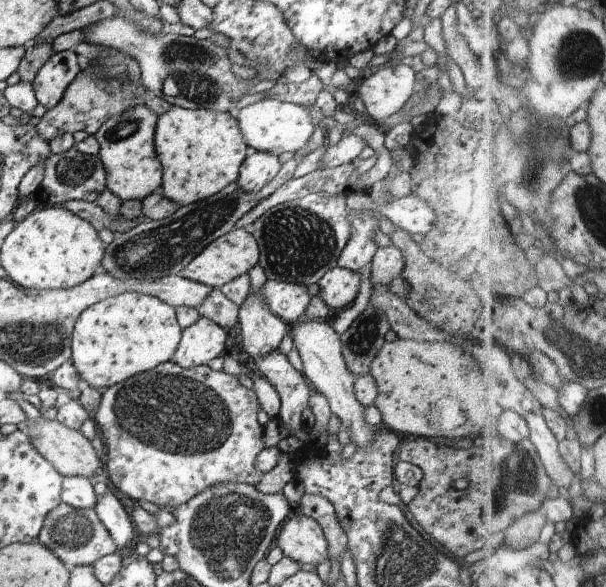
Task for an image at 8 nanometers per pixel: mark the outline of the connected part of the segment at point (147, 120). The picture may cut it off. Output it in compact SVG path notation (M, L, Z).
M139 103L120 115L111 116L95 135L100 144L98 157L106 174L106 189L122 202L142 201L161 186L162 166L154 147L158 117L145 103Z

